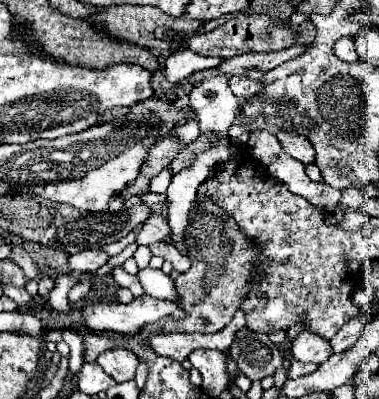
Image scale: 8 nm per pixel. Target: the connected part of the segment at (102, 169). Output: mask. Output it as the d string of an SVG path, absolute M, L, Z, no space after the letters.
M149 98L149 100L143 100L143 102L135 104L131 108L131 112L119 122L103 124L103 128L91 128L89 132L83 130L81 134L65 136L67 138L67 152L71 152L71 164L67 164L67 168L71 168L71 172L63 172L63 180L51 180L51 184L43 184L43 188L39 188L39 192L43 192L43 196L39 196L39 198L51 200L51 202L59 202L59 204L71 204L73 208L77 208L81 212L101 212L101 210L105 210L109 198L119 194L125 188L125 184L129 184L129 182L133 182L137 178L139 166L147 158L149 146L159 136L171 134L173 128L177 128L179 124L183 124L189 118L195 118L193 108L187 106L183 110L175 110L173 102Z

